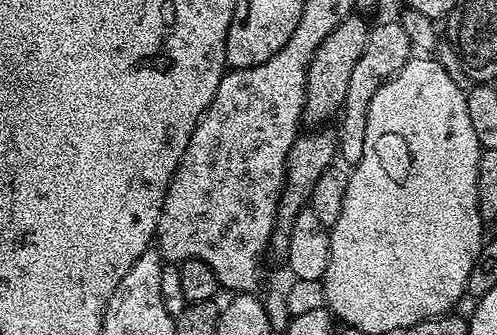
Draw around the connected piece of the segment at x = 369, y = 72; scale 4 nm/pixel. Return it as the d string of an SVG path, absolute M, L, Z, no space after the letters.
M400 21L381 22L377 26L372 25L364 46L364 52L359 58L359 63L355 64L354 71L350 75L350 83L347 84L347 95L344 96L344 104L339 112L341 126L338 125L338 155L354 166L363 156L363 143L366 140L367 132L367 112L370 102L375 96L375 92L382 84L392 78L409 62L413 56L413 49L407 32L404 31Z

